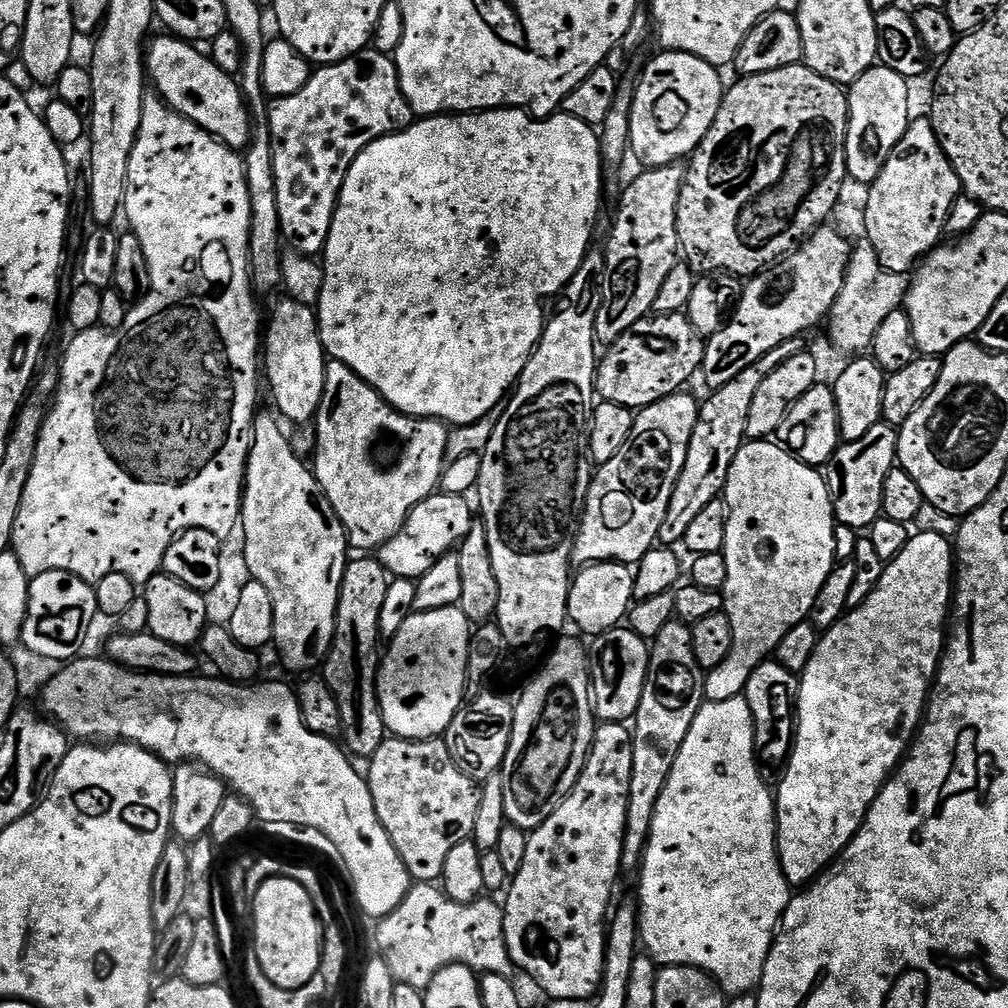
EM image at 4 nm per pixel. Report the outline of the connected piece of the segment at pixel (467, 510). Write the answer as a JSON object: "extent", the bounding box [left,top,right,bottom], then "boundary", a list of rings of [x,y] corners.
{"extent":[378,490,474,580],"boundary":[[[440,490],[418,502],[418,506],[410,510],[407,522],[378,550],[382,567],[401,580],[419,580],[426,570],[430,570],[430,566],[434,566],[434,562],[438,562],[438,558],[449,555],[466,538],[466,534],[470,534],[474,508],[466,501],[464,496],[452,496]]]}

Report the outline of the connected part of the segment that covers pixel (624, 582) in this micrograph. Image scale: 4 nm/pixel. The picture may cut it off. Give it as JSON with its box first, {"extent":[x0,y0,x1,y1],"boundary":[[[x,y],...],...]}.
{"extent":[568,562,635,638],"boundary":[[[601,562],[581,567],[568,589],[568,620],[576,623],[588,638],[621,627],[625,623],[628,609],[634,603],[635,581],[633,569],[626,564]]]}

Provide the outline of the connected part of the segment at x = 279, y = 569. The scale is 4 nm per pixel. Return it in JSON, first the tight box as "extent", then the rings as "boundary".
{"extent":[242,414,350,674],"boundary":[[[260,414],[252,422],[252,448],[248,451],[242,501],[244,564],[248,567],[247,575],[270,590],[270,598],[274,602],[274,648],[280,651],[290,671],[308,674],[323,665],[328,659],[328,651],[332,649],[338,598],[350,559],[350,545],[334,506],[330,506],[316,480],[315,471],[300,461],[299,454],[292,449],[291,442],[280,429],[281,421],[272,416]]]}

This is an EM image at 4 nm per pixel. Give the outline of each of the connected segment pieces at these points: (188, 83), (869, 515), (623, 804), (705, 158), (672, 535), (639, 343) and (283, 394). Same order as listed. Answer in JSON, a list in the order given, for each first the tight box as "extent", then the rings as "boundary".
[{"extent":[146,34,253,150],"boundary":[[[163,34],[156,41],[153,39],[146,48],[146,76],[149,81],[156,83],[155,91],[161,100],[172,109],[173,112],[181,112],[187,120],[193,120],[202,130],[206,130],[211,136],[216,137],[228,148],[237,150],[247,149],[253,130],[252,117],[248,111],[248,105],[244,99],[244,93],[240,91],[239,83],[229,73],[222,71],[213,61],[211,55],[199,52],[195,43],[181,40],[171,34]]]},{"extent":[826,422,897,530],"boundary":[[[883,422],[875,424],[862,438],[841,443],[826,465],[828,489],[836,511],[836,523],[867,530],[882,515],[882,486],[886,474],[897,467],[897,429]]]},{"extent":[504,723,634,1000],"boundary":[[[601,723],[592,736],[592,748],[588,751],[588,761],[584,763],[582,774],[578,782],[572,788],[572,793],[568,795],[542,822],[542,826],[531,829],[528,845],[526,846],[526,859],[522,862],[522,870],[511,877],[509,897],[504,906],[504,932],[505,942],[509,950],[509,958],[521,973],[532,975],[544,991],[545,997],[553,996],[556,1000],[588,1000],[599,993],[600,983],[604,980],[604,959],[606,958],[606,942],[608,941],[608,925],[610,923],[610,909],[612,904],[612,891],[616,888],[616,879],[622,876],[621,864],[623,854],[624,831],[627,824],[627,800],[630,798],[631,768],[634,766],[634,754],[632,753],[633,733],[624,724]]]},{"extent":[677,64,849,278],"boundary":[[[791,64],[782,66],[782,70],[766,70],[766,74],[754,74],[737,79],[737,84],[727,89],[724,100],[714,118],[709,132],[701,140],[695,152],[690,156],[690,167],[685,171],[684,184],[678,198],[677,236],[680,239],[679,251],[689,268],[697,274],[713,272],[731,272],[737,278],[751,278],[757,272],[777,263],[788,255],[793,248],[804,243],[824,220],[836,211],[838,194],[844,181],[849,179],[846,166],[846,134],[848,133],[848,98],[841,85],[822,78],[822,74],[814,74],[807,64]]]},{"extent":[659,338,805,545],"boundary":[[[800,338],[774,346],[774,350],[762,354],[758,362],[746,366],[746,370],[742,370],[738,378],[730,378],[726,386],[715,389],[711,393],[712,397],[700,404],[700,417],[690,434],[690,446],[686,450],[686,466],[682,466],[682,474],[678,474],[666,518],[662,518],[659,539],[661,545],[679,545],[686,530],[694,522],[694,517],[723,493],[730,466],[738,450],[746,443],[746,418],[750,414],[750,402],[754,402],[754,394],[758,394],[758,386],[762,386],[764,379],[774,374],[774,370],[778,370],[782,362],[794,358],[805,351],[805,348],[805,341]]]},{"extent":[595,312,705,410],"boundary":[[[684,312],[649,314],[630,326],[628,332],[607,345],[596,369],[595,395],[605,404],[633,410],[648,408],[667,396],[675,396],[692,375],[701,371],[705,337],[694,330]]]},{"extent":[262,298,325,424],"boundary":[[[284,298],[273,310],[272,321],[269,324],[267,321],[262,336],[262,368],[266,373],[266,384],[272,387],[272,400],[277,408],[275,411],[285,421],[293,420],[296,424],[315,421],[324,393],[325,363],[324,344],[320,341],[320,322],[313,306]]]}]

